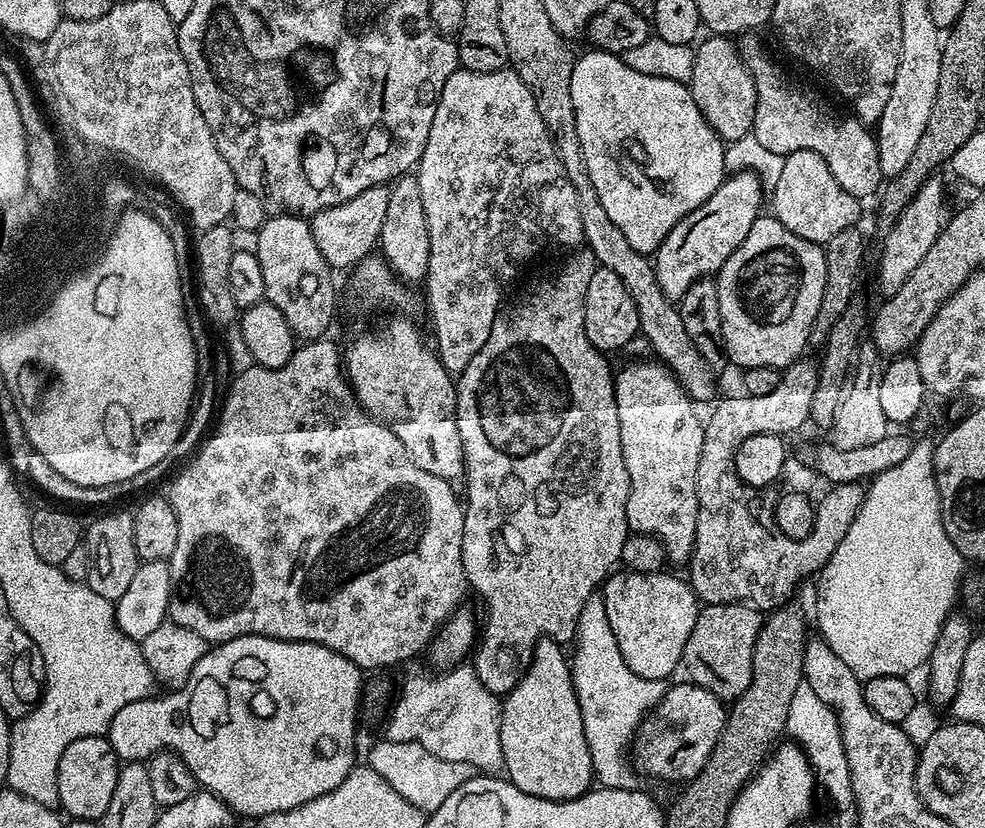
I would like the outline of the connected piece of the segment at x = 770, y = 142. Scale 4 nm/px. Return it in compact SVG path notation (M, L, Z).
M755 35L743 37L742 55L758 90L752 127L752 134L757 136L758 142L782 157L789 156L794 150L814 150L814 154L826 158L830 174L842 182L846 194L854 194L854 198L861 202L867 201L867 196L875 197L882 177L873 129L858 119L843 120L835 116L818 97L811 96L806 89L788 80L787 74L760 49L759 42L752 36Z

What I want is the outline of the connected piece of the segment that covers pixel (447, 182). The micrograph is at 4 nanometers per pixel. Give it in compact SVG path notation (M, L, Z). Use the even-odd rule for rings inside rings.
M460 66L454 74L450 74L450 78L446 78L446 82L442 86L442 94L438 98L438 106L434 110L434 122L430 122L430 138L426 138L426 150L422 150L422 158L420 163L414 169L414 175L418 182L418 190L422 190L422 207L426 209L426 230L430 238L430 262L428 263L428 274L422 281L422 289L424 288L424 296L428 299L428 316L432 319L432 332L436 335L436 344L434 343L434 351L439 356L440 361L444 363L444 368L450 373L459 374L466 370L466 366L476 354L478 350L482 350L482 346L486 346L486 338L490 338L490 330L494 326L494 318L501 310L501 305L505 303L504 291L508 288L508 283L516 276L516 271L523 266L527 260L532 260L539 254L543 248L568 248L567 250L576 250L584 244L584 231L582 230L582 217L578 215L578 194L574 194L574 186L570 184L570 178L566 178L566 170L562 168L562 162L556 153L556 147L552 141L552 135L548 133L546 122L542 122L542 114L538 114L538 106L534 102L534 94L526 86L526 82L522 82L522 78L517 72L512 71L511 67L499 68L493 72L472 72L469 68Z

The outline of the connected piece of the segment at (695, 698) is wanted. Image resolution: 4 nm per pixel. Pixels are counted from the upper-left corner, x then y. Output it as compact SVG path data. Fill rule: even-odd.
M691 682L676 684L667 689L656 707L645 716L636 732L630 749L637 773L645 772L656 780L692 780L706 766L710 750L720 740L726 715L725 701L710 690Z

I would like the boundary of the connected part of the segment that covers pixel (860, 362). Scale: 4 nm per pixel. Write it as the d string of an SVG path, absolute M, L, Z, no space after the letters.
M870 342L861 343L850 383L847 385L832 423L830 443L838 450L853 450L861 449L862 446L874 446L874 442L881 441L889 434L890 425L886 418L886 410L882 410L881 405L884 365L885 361L873 344Z

